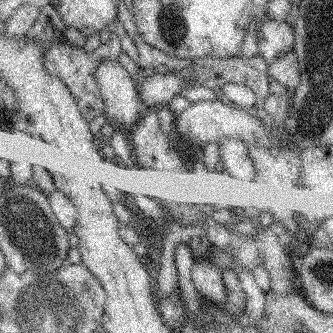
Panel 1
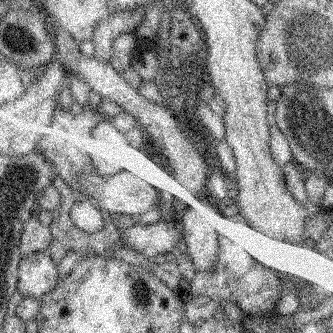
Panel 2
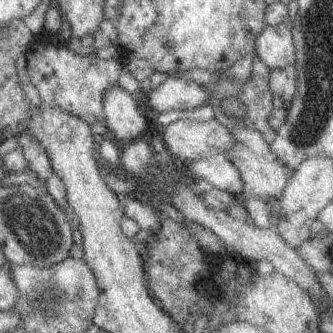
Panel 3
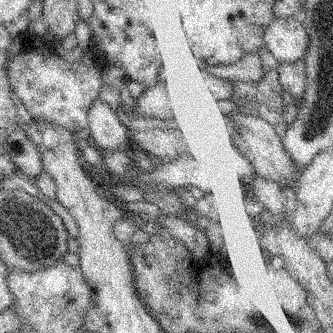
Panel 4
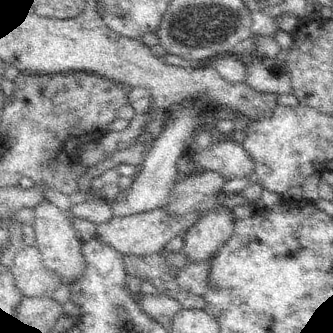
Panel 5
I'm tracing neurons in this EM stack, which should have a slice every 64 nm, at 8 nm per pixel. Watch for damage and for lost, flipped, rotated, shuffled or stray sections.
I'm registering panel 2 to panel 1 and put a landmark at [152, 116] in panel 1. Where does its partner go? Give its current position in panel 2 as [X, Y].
[174, 210]

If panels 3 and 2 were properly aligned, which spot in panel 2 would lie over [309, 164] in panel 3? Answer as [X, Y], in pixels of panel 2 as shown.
[25, 147]

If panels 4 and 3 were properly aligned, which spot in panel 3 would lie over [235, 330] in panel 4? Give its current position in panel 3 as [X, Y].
[250, 323]

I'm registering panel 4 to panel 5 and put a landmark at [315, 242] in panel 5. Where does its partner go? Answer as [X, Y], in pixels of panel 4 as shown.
[112, 14]

